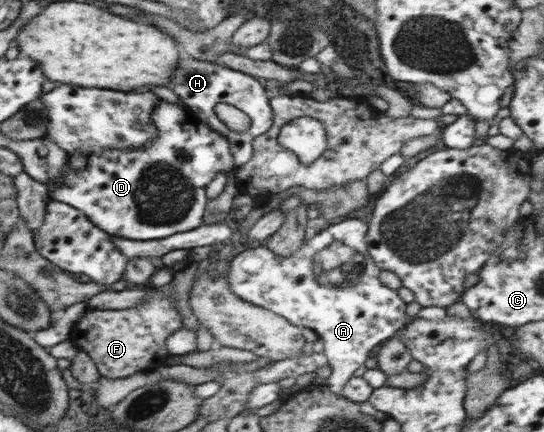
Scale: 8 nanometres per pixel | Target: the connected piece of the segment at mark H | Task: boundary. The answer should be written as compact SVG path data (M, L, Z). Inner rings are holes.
M183 58L183 60L179 60L179 66L173 74L171 90L178 94L185 107L194 112L194 116L198 116L229 141L236 168L251 160L253 139L271 128L273 116L270 105L271 94L255 77L245 74L237 68L231 70L231 68L219 63ZM219 103L236 106L239 110L248 114L251 121L250 127L245 132L231 130L224 122L219 120L214 111L214 106Z

